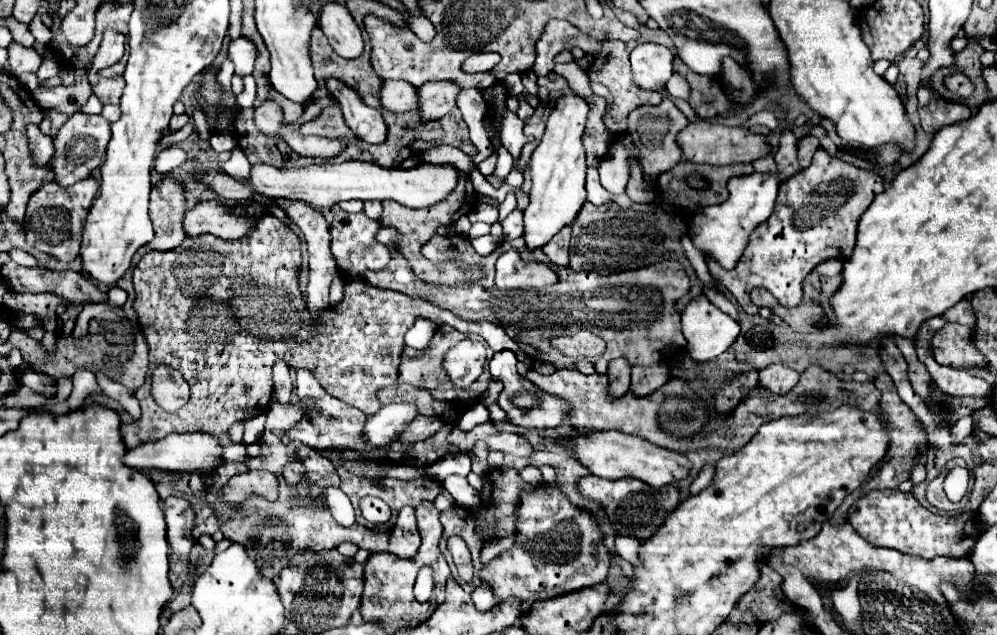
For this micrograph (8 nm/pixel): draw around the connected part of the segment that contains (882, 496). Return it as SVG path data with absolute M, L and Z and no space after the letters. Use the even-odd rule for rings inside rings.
M899 489L869 491L849 509L849 523L873 545L885 545L923 559L931 559L935 555L969 559L977 539L981 537L981 531L975 527L975 513L961 513L955 517L935 515L921 507L913 493L903 493Z

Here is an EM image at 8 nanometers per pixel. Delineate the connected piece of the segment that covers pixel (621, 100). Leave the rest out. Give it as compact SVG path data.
M643 27L641 31L641 37L637 41L629 41L629 43L623 43L623 41L603 41L601 43L601 49L599 53L595 53L593 57L593 63L589 65L587 69L587 75L591 81L597 81L597 83L603 83L611 97L613 97L613 103L611 103L611 109L607 111L605 115L605 123L609 125L609 129L615 133L615 135L621 135L627 131L627 115L639 107L639 105L655 105L655 103L661 103L661 95L659 93L651 93L651 91L645 91L645 89L639 89L633 79L631 79L631 67L629 67L629 53L639 45L639 43L647 43L647 41L665 41L665 45L671 45L671 39L665 35L665 31L657 29L657 31L651 31L647 27Z

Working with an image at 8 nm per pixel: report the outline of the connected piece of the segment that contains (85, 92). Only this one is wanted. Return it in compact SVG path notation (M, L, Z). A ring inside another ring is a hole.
M79 73L79 79L71 87L37 87L33 91L33 99L41 109L55 109L67 115L77 113L87 103L89 95L91 87L85 73Z

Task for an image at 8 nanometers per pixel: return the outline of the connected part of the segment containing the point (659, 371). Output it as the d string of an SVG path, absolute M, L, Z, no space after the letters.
M653 365L653 367L633 367L631 369L631 387L629 391L635 397L647 397L661 389L669 379L669 369L665 365Z

